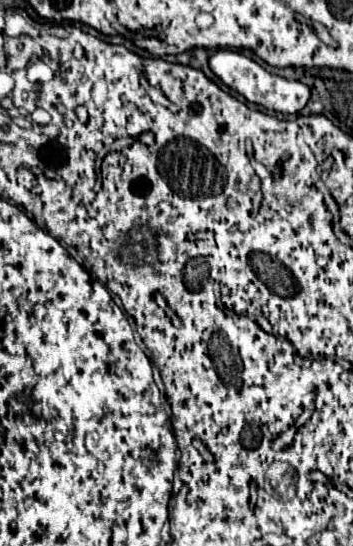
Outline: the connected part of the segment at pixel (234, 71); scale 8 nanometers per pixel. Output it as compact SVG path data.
M220 49L220 51L216 51L216 53L208 59L208 65L210 65L212 73L214 73L224 85L228 85L230 89L234 89L236 93L240 93L240 95L246 97L248 101L266 107L268 111L276 111L276 113L282 113L282 115L296 115L296 113L308 103L308 99L310 99L310 89L308 89L304 83L300 83L300 81L290 81L290 79L278 77L278 75L272 75L272 73L268 73L264 67L260 67L256 61L244 57L242 53Z

